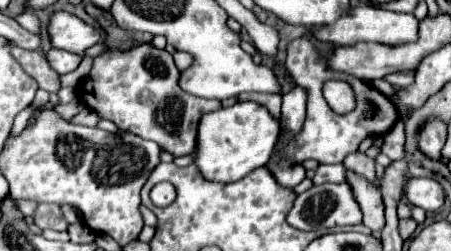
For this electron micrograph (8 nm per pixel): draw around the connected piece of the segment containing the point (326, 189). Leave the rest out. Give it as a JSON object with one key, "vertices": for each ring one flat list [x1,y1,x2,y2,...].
{"vertices":[[320,184,312,186,310,190,302,192,294,208,288,214,288,222,298,230,316,230,316,228,332,228,332,226,348,226,348,224,360,224,362,222,362,210,358,202,354,200,350,184]]}

